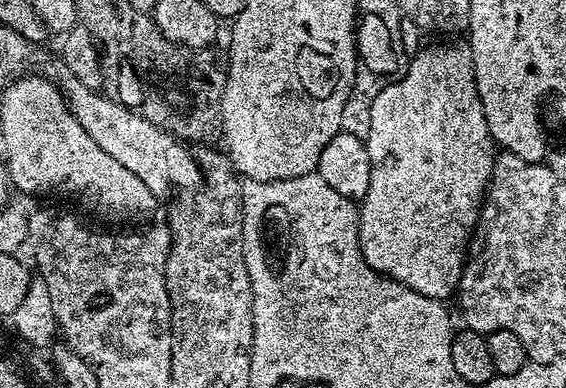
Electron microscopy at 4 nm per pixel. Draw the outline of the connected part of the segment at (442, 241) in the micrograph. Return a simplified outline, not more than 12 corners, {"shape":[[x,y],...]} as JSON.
{"shape":[[470,46],[373,94],[375,273],[453,298],[496,156]]}

